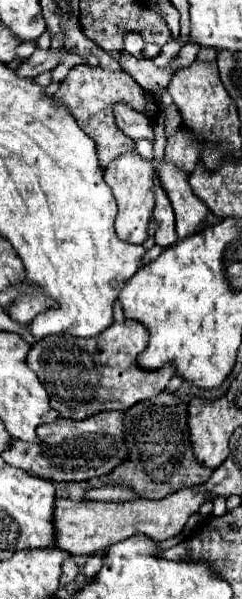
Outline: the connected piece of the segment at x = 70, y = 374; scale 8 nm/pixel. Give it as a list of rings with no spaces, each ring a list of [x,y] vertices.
[[[137,321],[113,323],[95,337],[47,335],[31,345],[27,365],[37,373],[39,381],[49,393],[51,407],[65,419],[87,419],[101,411],[129,409],[131,405],[157,397],[175,375],[171,365],[159,371],[143,371],[137,365],[137,355],[147,347],[149,333]]]

